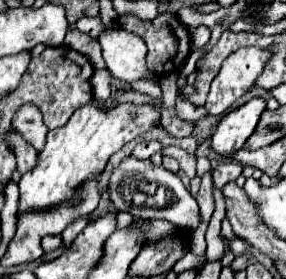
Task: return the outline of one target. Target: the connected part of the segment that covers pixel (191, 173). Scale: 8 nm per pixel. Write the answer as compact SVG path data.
M177 146L164 147L162 154L164 156L170 156L179 162L180 169L190 178L193 179L196 176L196 156L189 154L185 150Z

